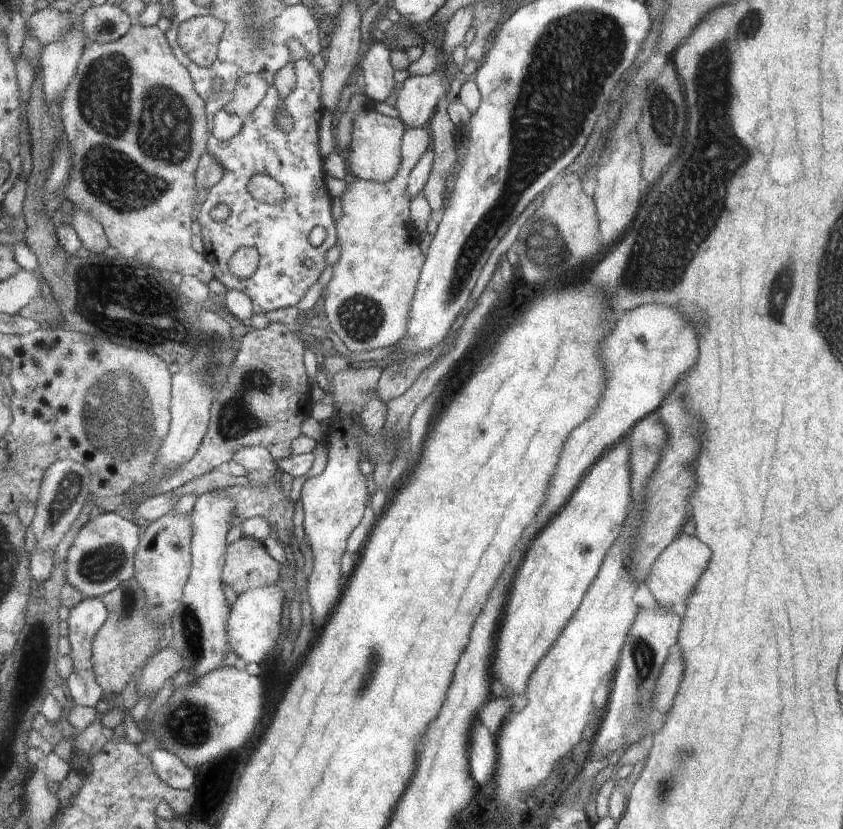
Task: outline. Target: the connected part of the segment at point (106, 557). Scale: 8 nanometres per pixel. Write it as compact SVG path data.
M97 512L80 530L67 563L67 579L89 598L103 598L126 580L135 578L136 560L144 535L142 522L130 521L116 512Z

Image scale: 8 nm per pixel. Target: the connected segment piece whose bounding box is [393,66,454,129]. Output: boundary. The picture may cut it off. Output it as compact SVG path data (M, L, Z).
M442 66L427 76L408 76L396 92L398 107L393 113L400 116L399 120L405 128L426 126L436 112L439 95L449 91L453 78L448 68Z

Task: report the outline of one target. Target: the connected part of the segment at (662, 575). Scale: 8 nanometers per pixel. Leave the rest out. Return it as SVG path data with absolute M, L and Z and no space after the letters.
M683 532L676 536L676 540L651 567L651 575L645 581L648 590L654 596L654 600L658 602L658 606L684 604L688 594L694 590L696 582L700 580L702 572L706 570L708 560L710 560L710 548L704 542L700 542L698 537L688 536Z

